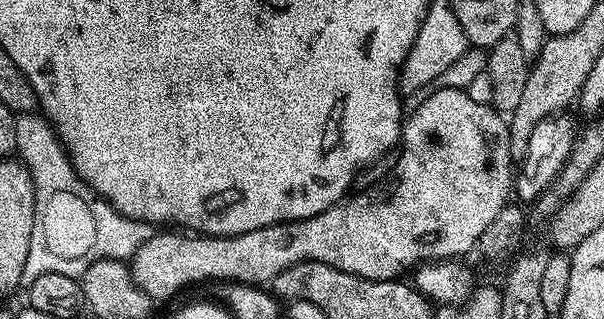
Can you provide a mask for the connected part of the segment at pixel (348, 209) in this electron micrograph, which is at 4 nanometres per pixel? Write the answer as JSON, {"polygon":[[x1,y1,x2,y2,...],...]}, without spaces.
{"polygon":[[438,87,435,89,437,89,435,93,433,91,427,92,426,98,420,107,405,118,400,138,402,154,398,157,398,166,394,169,394,178,391,179,390,185,376,190,375,193,356,194,357,192,355,192,353,195,339,201,338,204,328,207,323,213,315,217,306,217,302,221,287,221,280,225,269,225,263,229,241,233,235,237,191,235,186,231,170,231,174,233,155,232,152,239,148,239,134,252,134,256,129,262,130,271,134,274,134,281,155,303,162,303,162,301,168,300,169,297,176,296,181,289,188,288,193,281,205,281,205,283,218,280,239,281,242,284,262,287,270,283,274,277,280,275,286,268,290,268,294,264,300,264,302,261,319,261,320,263,330,264,334,268,339,268,340,271,350,272,356,276,362,276,364,279,392,281,401,278,405,269,407,271,413,270,425,262,461,258,463,256,461,253,466,253,469,249,473,250,477,246,480,235,484,235,484,227,488,227,488,223,492,223,492,219,496,219,497,213,511,200,512,169,510,173,510,164,512,164,512,158,510,156,510,127,507,118,503,114,490,105,476,103,475,100,470,99,465,88]]}

